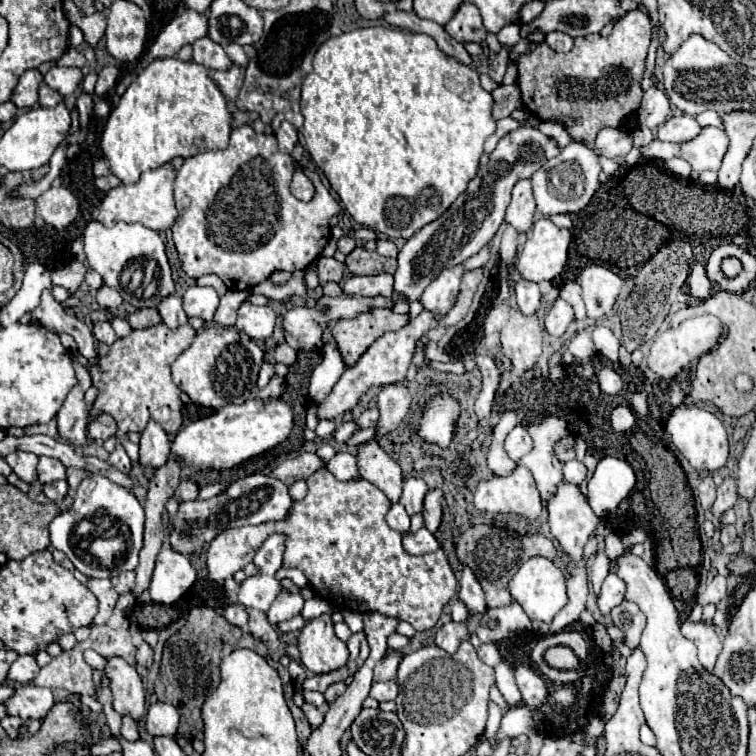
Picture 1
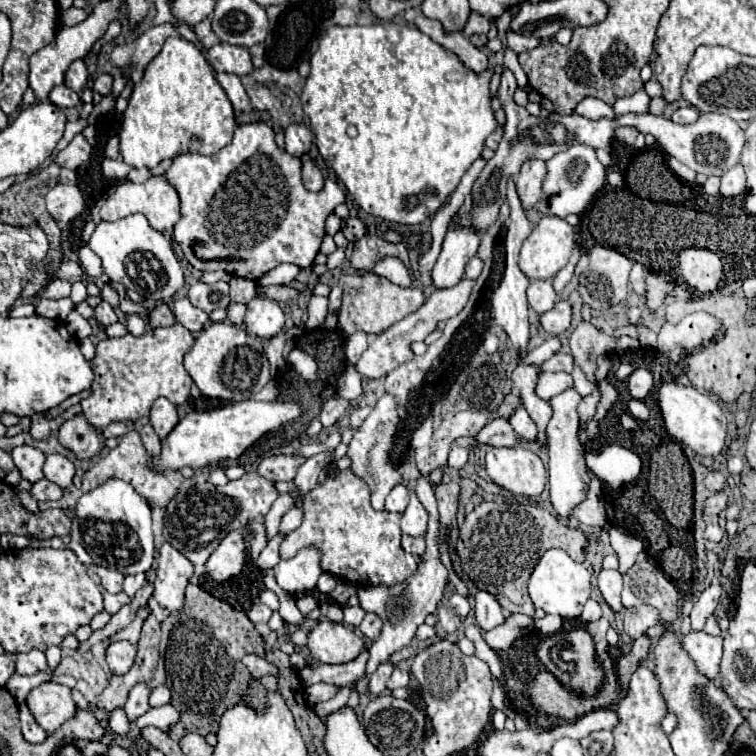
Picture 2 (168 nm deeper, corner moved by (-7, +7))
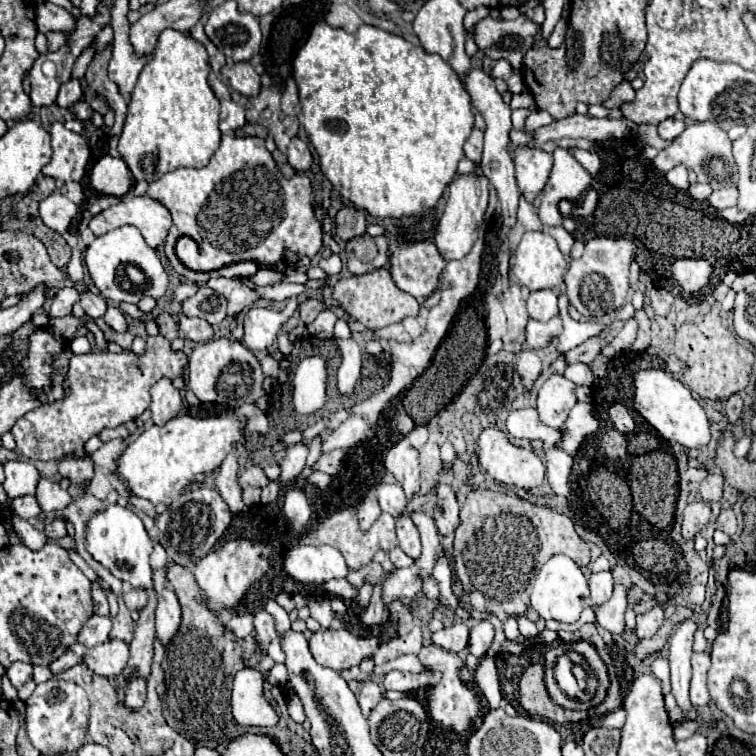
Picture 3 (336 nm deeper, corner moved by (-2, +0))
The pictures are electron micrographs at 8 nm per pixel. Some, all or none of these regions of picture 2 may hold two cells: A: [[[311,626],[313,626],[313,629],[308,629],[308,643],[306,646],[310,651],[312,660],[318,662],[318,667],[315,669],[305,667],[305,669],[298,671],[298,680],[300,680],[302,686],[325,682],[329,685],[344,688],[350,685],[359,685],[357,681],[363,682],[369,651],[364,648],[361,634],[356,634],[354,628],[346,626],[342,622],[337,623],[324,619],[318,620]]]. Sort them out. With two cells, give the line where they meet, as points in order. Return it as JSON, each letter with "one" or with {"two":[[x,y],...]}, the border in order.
{"A":{"two":[[363,647],[356,657],[347,662],[318,664]]}}

